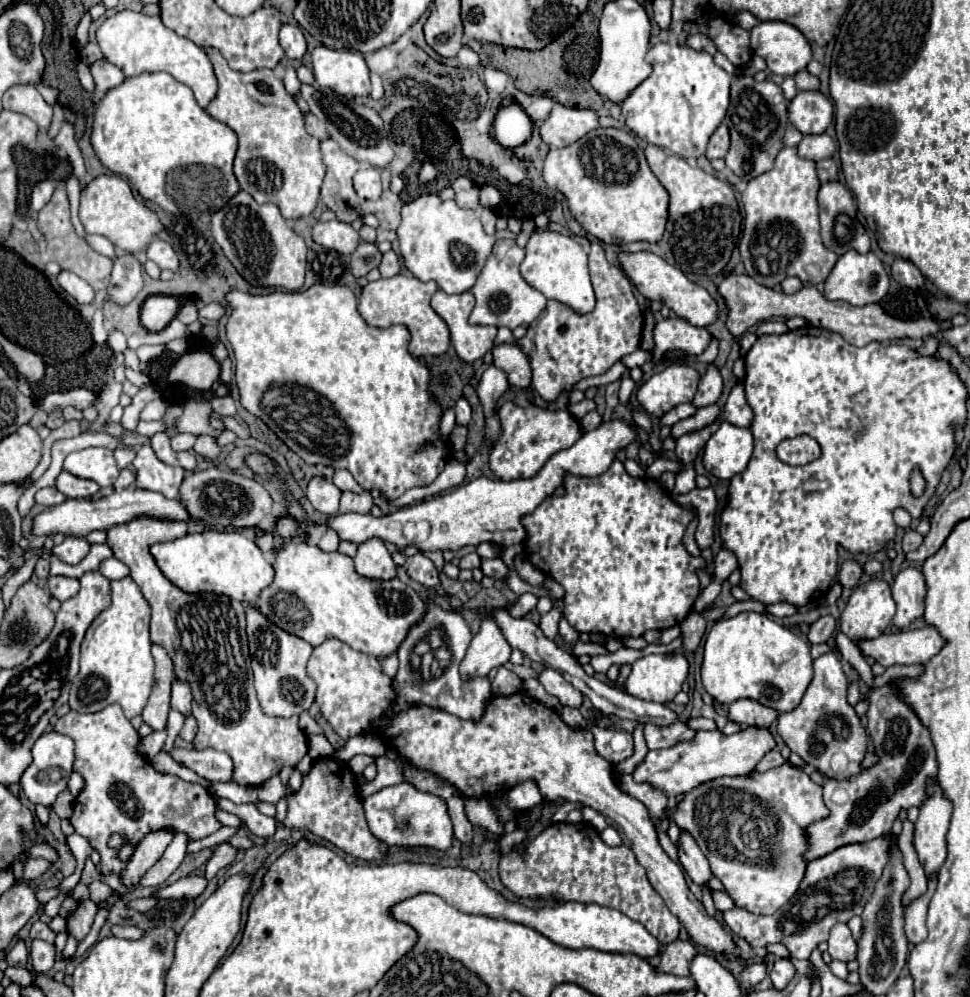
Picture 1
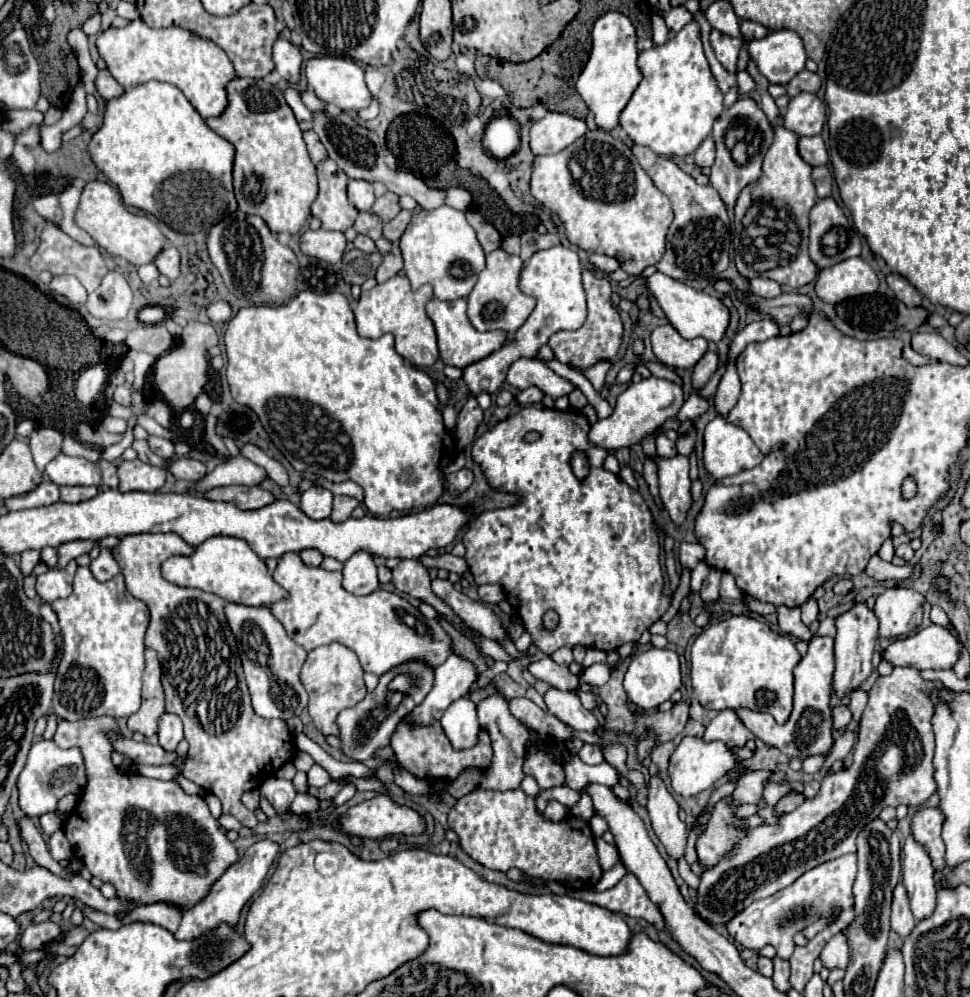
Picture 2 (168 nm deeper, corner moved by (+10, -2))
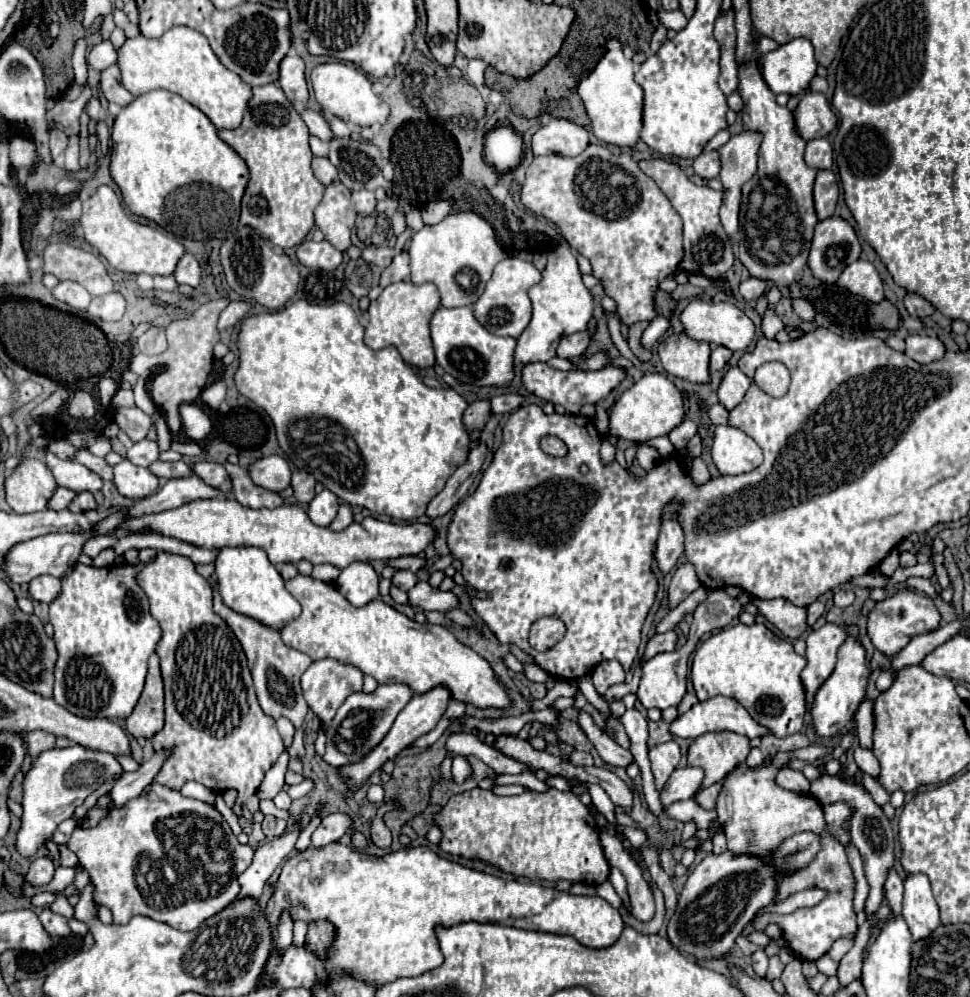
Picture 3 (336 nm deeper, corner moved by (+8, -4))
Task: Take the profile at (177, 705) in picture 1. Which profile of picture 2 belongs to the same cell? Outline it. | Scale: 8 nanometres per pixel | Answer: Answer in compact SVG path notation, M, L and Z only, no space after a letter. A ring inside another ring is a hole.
M163 713L159 719L159 745L165 747L167 751L173 751L177 743L183 739L183 723L179 715L175 713Z

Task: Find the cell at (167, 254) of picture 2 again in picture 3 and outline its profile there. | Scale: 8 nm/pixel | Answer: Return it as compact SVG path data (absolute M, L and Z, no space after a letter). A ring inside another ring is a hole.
M185 253L183 261L179 261L179 269L175 269L175 279L177 283L183 283L183 285L191 285L191 287L199 285L201 267L199 267L199 261L191 253Z

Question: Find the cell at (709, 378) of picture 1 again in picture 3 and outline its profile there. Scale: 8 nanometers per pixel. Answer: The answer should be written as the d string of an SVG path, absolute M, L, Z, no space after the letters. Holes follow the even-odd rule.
M715 347L711 353L711 371L719 371L727 365L727 361L733 357L733 351L727 347Z

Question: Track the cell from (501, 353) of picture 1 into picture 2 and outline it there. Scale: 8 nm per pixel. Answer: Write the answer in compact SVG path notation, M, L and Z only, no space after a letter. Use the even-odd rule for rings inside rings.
M517 359L507 371L507 383L515 389L527 389L537 385L545 395L557 399L561 395L569 395L575 387L553 373L541 359Z

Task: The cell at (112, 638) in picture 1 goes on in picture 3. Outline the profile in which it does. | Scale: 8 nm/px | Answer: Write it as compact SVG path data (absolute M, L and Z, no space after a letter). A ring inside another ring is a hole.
M77 563L71 577L63 579L61 595L49 605L49 619L55 629L57 645L53 699L79 717L125 719L131 715L131 709L143 691L147 661L155 653L157 641L161 639L161 627L149 613L147 595L137 585L137 575L143 567L143 563L123 563L99 569Z

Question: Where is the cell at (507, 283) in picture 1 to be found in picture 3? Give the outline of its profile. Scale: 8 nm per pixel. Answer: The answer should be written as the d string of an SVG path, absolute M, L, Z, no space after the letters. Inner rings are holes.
M507 257L499 261L499 265L495 265L493 277L487 283L483 297L479 297L479 301L473 305L473 313L477 321L493 335L517 339L531 321L531 299L527 291L539 281L541 281L541 273L539 269L535 269L533 263L517 259L517 257Z

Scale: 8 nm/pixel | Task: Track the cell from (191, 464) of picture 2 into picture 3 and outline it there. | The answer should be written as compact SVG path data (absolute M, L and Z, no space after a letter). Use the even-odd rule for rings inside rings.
M199 461L199 463L195 463L195 475L199 475L209 487L215 487L225 495L231 493L231 479L221 463Z

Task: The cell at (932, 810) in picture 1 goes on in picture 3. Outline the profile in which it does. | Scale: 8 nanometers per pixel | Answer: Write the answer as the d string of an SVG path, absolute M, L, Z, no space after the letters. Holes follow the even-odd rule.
M915 875L905 879L903 919L909 925L913 941L929 937L939 925L939 907L935 905L927 877Z

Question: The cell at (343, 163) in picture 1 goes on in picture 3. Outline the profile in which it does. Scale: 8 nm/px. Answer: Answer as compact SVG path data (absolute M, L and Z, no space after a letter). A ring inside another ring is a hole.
M343 183L329 185L315 209L315 225L323 231L325 239L339 251L351 247L351 227L357 213L351 211L351 191Z

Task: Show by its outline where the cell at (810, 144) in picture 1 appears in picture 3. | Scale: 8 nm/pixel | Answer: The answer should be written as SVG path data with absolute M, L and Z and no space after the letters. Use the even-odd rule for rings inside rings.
M813 139L805 149L805 163L813 169L831 169L833 149L827 139Z

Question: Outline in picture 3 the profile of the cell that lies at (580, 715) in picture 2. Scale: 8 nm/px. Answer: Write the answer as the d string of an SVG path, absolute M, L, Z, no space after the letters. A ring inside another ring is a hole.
M581 711L579 713L579 725L585 731L585 735L589 737L589 741L593 743L593 747L597 749L599 757L607 765L611 765L611 767L629 767L635 761L633 755L629 753L629 749L623 749L621 745L617 745L613 739L607 737L605 731L601 731L595 725L595 721L591 719L591 715L587 715L587 713Z

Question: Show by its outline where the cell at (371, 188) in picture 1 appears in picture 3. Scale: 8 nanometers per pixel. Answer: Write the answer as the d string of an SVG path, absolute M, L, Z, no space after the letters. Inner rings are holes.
M353 191L353 195L351 195L351 203L353 203L353 209L359 213L359 215L371 215L371 213L375 213L375 205L377 205L377 201L375 201L375 193L373 191Z

